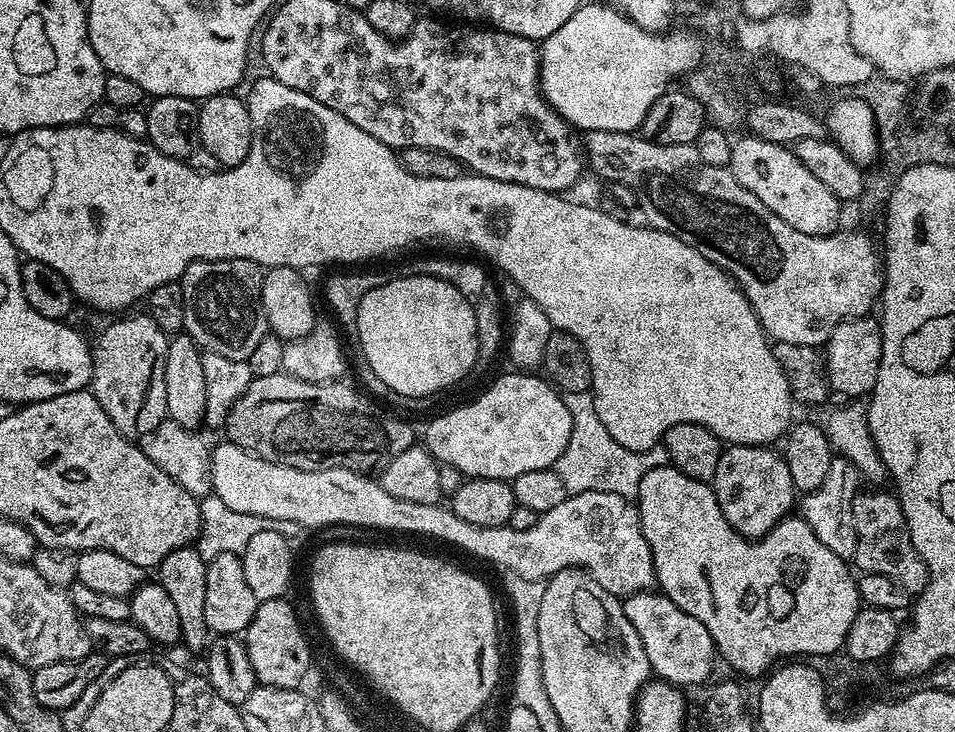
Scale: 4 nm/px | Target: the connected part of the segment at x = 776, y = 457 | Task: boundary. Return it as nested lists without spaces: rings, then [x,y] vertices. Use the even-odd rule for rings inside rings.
[[[763,444],[725,447],[718,458],[718,470],[710,482],[726,522],[749,540],[765,536],[779,520],[793,511],[798,500],[796,487],[790,478],[790,466],[786,466],[783,455],[774,449]]]

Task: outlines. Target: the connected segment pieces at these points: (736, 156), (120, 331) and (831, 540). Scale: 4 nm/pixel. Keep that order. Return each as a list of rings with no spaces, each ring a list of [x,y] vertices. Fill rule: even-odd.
[[[748,134],[745,140],[737,139],[732,146],[732,162],[730,171],[743,188],[750,190],[762,206],[774,210],[782,222],[790,222],[794,230],[802,234],[828,236],[837,231],[840,220],[842,202],[802,162],[798,162],[795,151],[791,147],[759,140]]]
[[[151,315],[128,316],[125,320],[116,320],[100,337],[92,348],[92,379],[90,390],[98,398],[102,410],[114,422],[114,426],[128,440],[143,441],[144,437],[166,419],[168,407],[166,406],[166,350],[169,337],[164,334],[159,325],[152,320]]]
[[[833,455],[830,470],[826,473],[822,486],[818,486],[818,490],[813,492],[803,493],[798,504],[799,515],[810,526],[810,530],[818,534],[818,542],[822,542],[822,546],[828,547],[829,550],[834,550],[838,558],[846,561],[851,561],[856,554],[854,498],[861,488],[862,477],[854,462],[844,456]]]

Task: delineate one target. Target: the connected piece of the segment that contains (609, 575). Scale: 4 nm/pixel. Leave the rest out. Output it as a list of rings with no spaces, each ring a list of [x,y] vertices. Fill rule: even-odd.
[[[223,442],[210,452],[212,492],[238,514],[261,516],[266,522],[289,520],[320,528],[323,524],[357,524],[360,528],[381,528],[384,532],[413,532],[445,540],[480,560],[489,560],[524,580],[547,581],[564,568],[583,568],[615,596],[647,592],[656,584],[652,551],[642,534],[639,507],[631,499],[612,492],[577,491],[569,494],[554,510],[537,515],[530,530],[483,528],[462,522],[451,507],[419,504],[394,498],[371,475],[345,468],[291,468]]]

